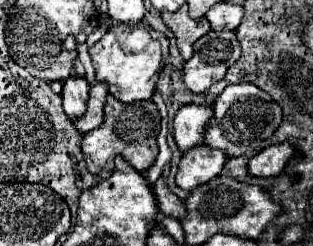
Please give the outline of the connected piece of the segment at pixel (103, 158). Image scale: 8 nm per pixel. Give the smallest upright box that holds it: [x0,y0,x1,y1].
[82,94,160,178]

